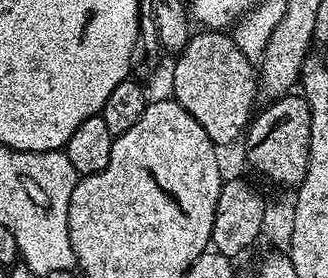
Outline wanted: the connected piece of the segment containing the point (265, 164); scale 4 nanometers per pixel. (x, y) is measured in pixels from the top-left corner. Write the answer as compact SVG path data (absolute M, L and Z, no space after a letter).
M287 95L271 101L263 113L257 112L246 126L246 161L258 173L263 173L278 185L297 187L308 171L308 103L300 95Z

